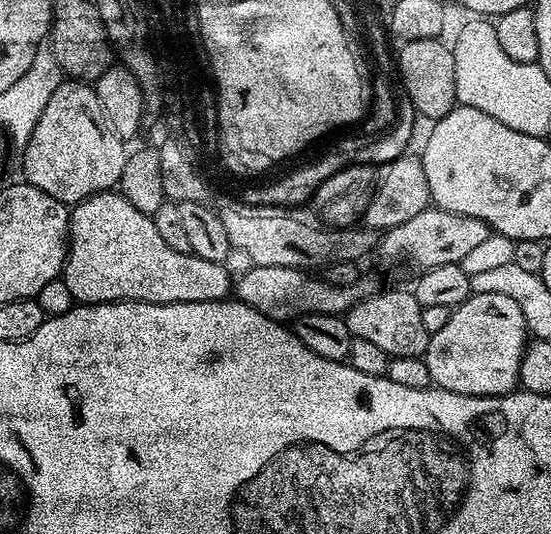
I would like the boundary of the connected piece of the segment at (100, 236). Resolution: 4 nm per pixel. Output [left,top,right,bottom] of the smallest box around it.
[61,191,233,305]

